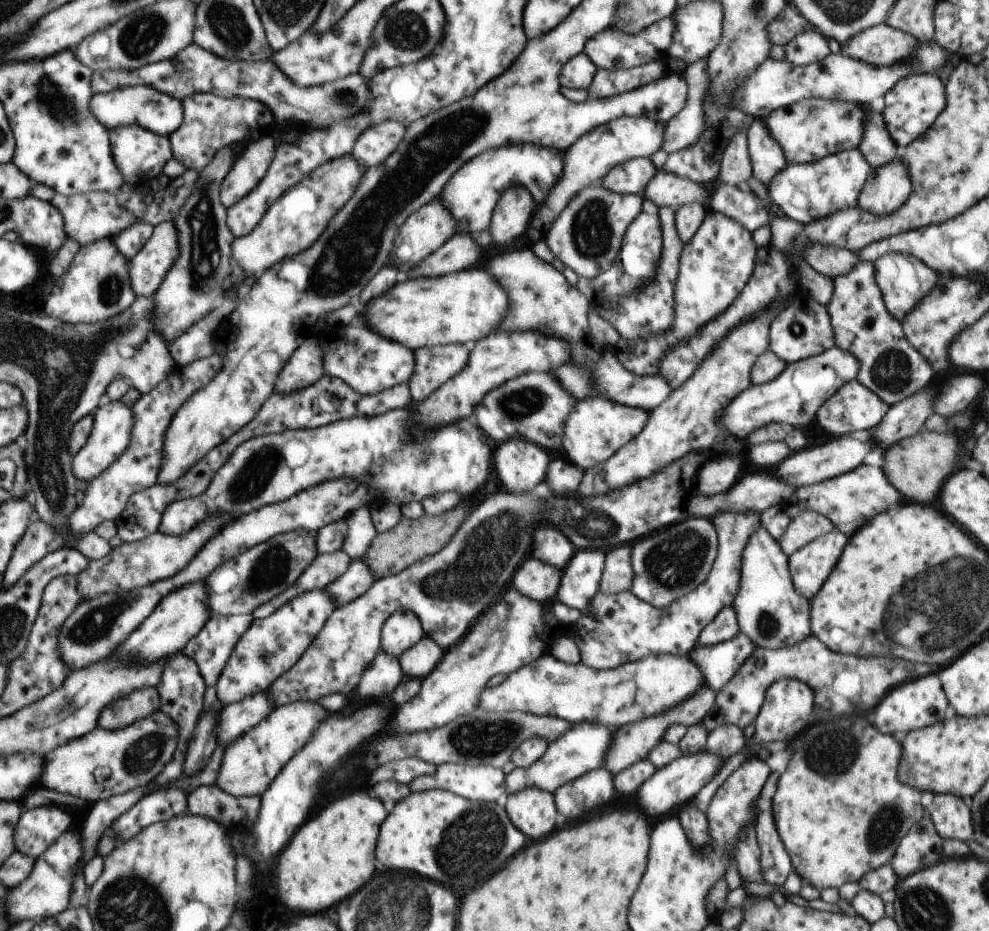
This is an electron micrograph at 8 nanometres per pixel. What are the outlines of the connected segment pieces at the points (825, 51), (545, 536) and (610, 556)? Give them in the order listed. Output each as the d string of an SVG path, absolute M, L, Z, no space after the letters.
M816 28L806 30L783 46L786 52L786 61L797 67L820 62L831 53L828 42L829 39Z
M542 524L542 528L538 528L533 536L536 546L534 546L534 558L550 564L558 570L562 570L570 558L572 558L572 544L566 540L566 536L562 536L562 532L558 532L554 526Z
M618 546L606 554L606 566L599 590L604 594L630 591L634 580L631 565L631 546Z

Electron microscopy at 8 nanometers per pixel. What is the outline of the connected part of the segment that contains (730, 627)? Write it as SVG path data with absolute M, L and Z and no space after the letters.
M726 607L700 632L695 646L712 646L730 640L738 633L740 633L740 627L738 626L736 611L733 607Z

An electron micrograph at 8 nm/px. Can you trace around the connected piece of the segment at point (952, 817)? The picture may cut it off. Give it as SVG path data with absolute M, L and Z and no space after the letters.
M935 794L929 816L943 839L966 842L973 838L972 811L963 798L953 794Z

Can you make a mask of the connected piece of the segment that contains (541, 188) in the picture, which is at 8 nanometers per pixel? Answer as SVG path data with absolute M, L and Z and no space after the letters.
M518 144L518 146L502 146L496 150L488 150L462 165L462 168L454 174L454 178L450 178L445 184L439 199L452 214L458 231L486 230L492 220L492 213L500 194L512 186L526 188L532 194L536 207L542 204L548 192L562 178L562 162L564 162L564 150L544 148L536 144Z

